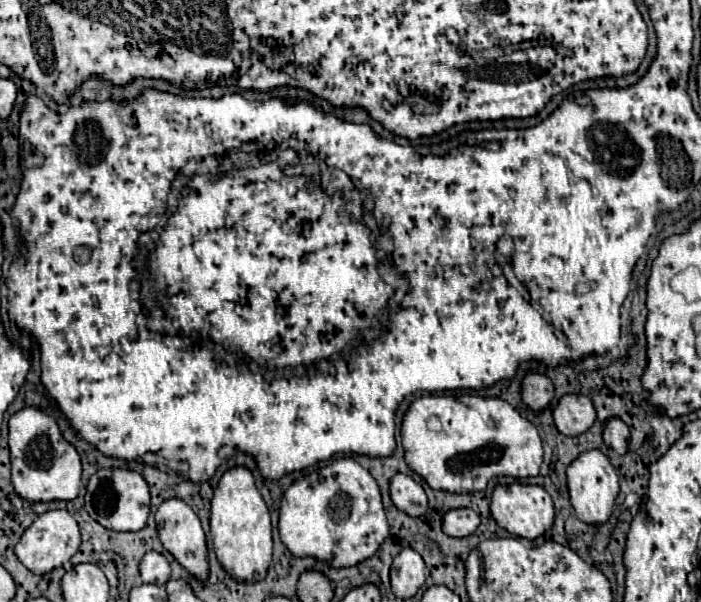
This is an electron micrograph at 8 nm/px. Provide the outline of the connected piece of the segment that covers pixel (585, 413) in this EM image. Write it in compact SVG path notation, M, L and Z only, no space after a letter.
M565 394L553 410L555 426L565 436L579 436L595 422L595 408L587 396Z

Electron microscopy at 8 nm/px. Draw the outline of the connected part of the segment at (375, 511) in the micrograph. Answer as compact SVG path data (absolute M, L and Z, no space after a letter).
M337 458L329 466L297 478L281 498L279 534L281 542L291 550L293 556L313 556L317 560L329 562L335 568L353 566L365 558L371 558L389 534L389 524L375 478L353 458Z

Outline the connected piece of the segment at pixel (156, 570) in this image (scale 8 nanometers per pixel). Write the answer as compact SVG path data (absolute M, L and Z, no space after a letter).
M147 552L139 564L139 570L141 570L143 582L149 582L149 584L165 584L171 578L169 562L159 552Z

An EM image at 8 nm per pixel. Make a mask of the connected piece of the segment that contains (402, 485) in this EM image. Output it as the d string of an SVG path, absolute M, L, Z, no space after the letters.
M395 474L391 478L391 500L393 504L409 514L409 516L421 516L427 510L427 496L421 484L415 484L411 476Z

